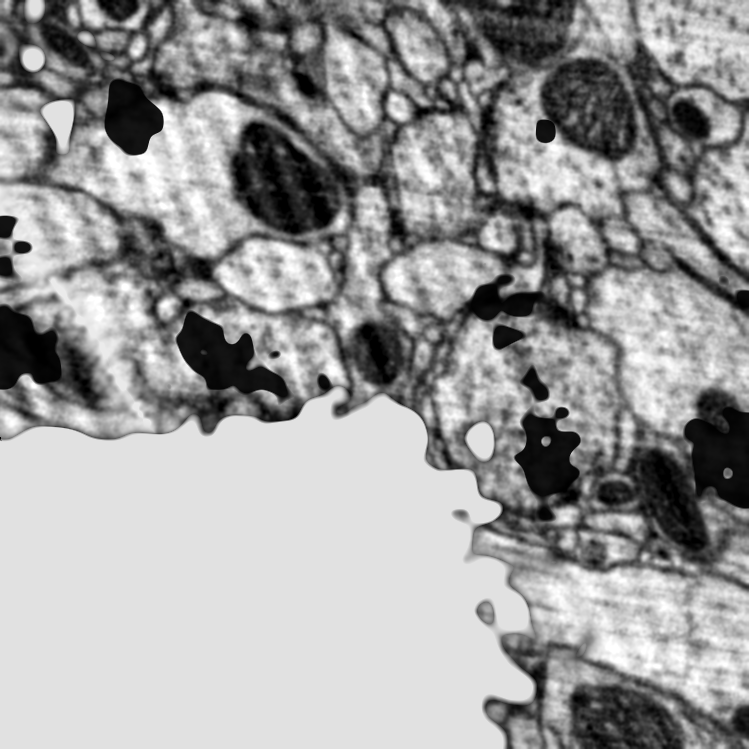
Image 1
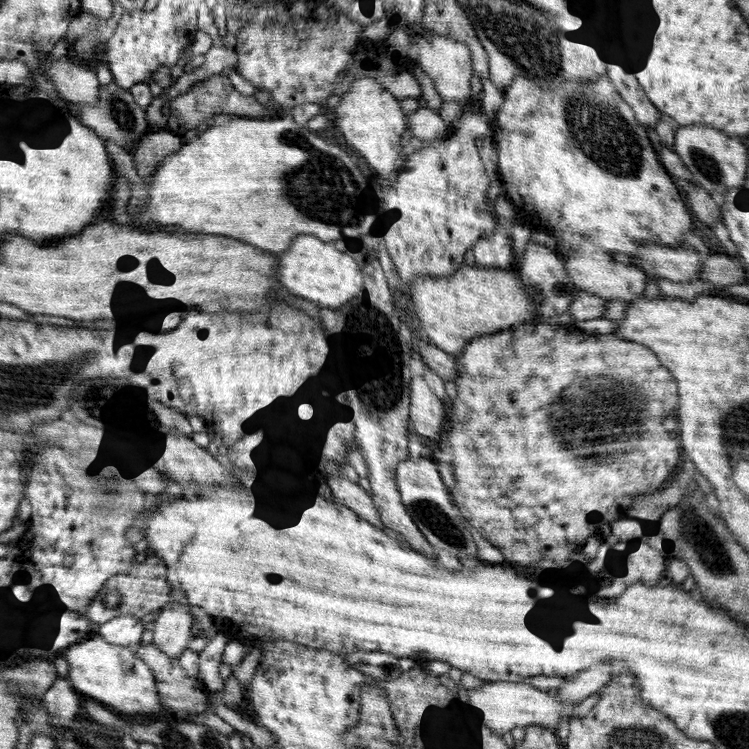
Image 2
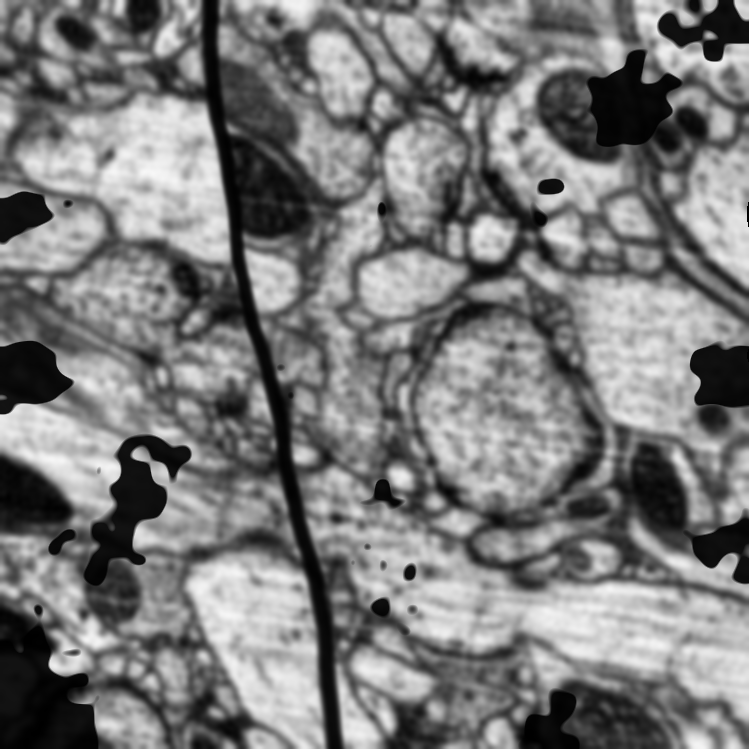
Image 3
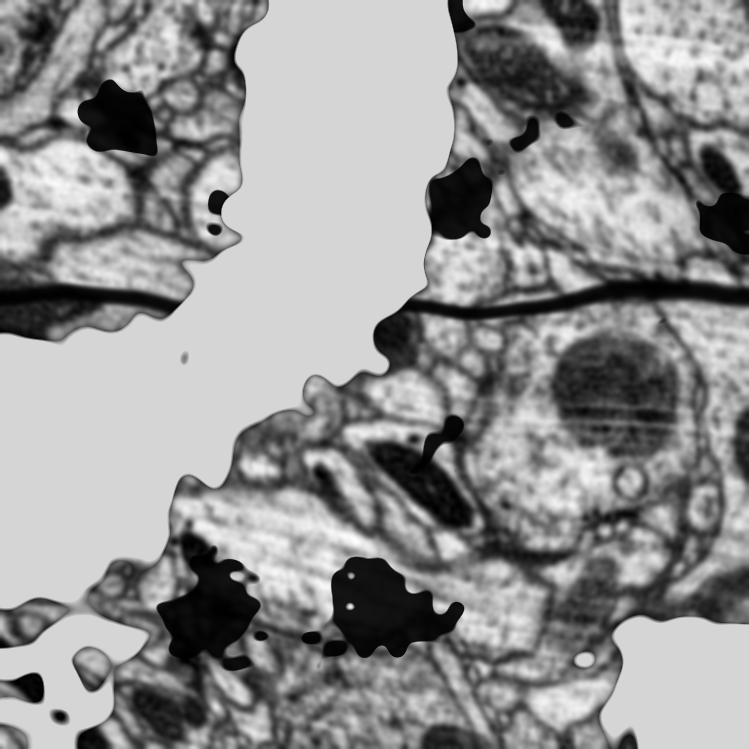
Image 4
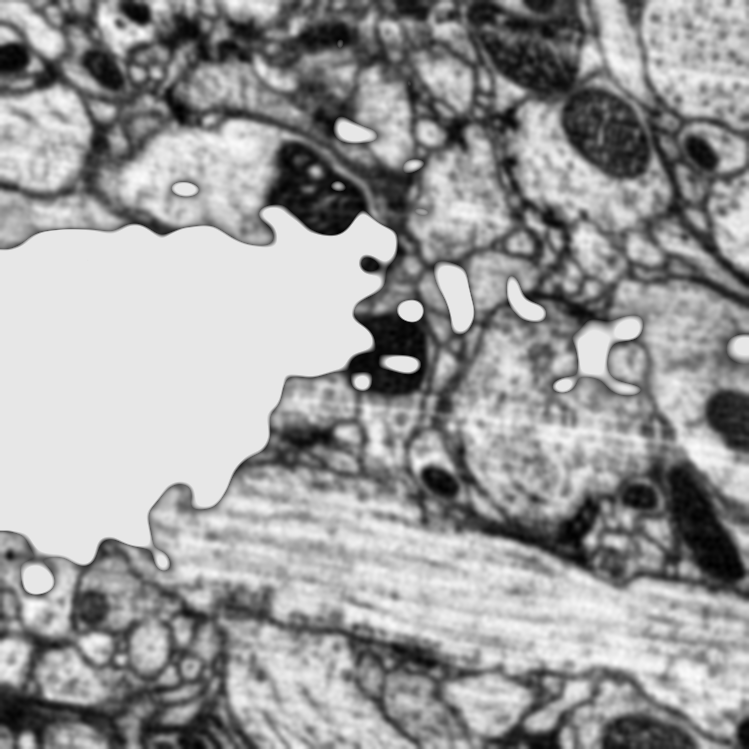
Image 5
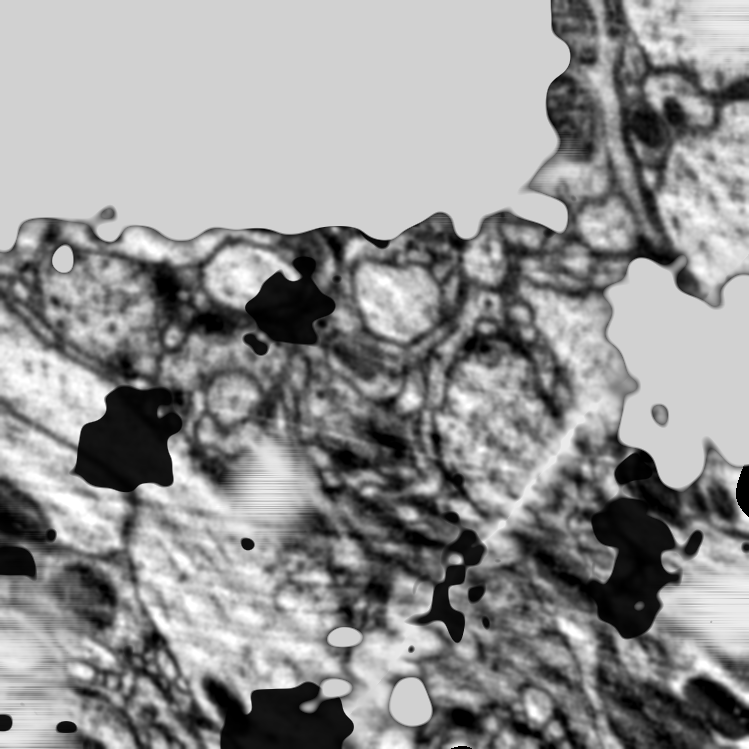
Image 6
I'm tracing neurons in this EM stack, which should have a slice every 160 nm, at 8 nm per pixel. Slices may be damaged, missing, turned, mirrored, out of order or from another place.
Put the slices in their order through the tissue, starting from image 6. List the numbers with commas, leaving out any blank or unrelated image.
6, 3, 1, 5, 2, 4

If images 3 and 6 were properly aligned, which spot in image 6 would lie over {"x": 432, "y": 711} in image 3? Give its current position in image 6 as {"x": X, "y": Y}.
{"x": 479, "y": 677}

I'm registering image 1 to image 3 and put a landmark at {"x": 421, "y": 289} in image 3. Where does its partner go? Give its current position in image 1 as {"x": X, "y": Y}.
{"x": 434, "y": 276}

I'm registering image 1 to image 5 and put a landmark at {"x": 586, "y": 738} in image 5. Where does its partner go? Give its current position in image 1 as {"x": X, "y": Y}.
{"x": 568, "y": 718}

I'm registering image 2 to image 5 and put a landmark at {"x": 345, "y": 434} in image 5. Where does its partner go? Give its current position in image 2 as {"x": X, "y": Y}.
{"x": 340, "y": 448}

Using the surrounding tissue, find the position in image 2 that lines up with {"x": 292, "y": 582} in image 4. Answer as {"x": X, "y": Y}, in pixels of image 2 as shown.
{"x": 318, "y": 606}

